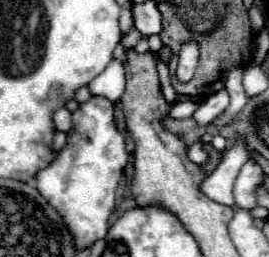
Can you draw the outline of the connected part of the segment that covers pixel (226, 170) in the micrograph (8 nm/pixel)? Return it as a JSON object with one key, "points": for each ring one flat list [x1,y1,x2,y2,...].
{"points":[[238,139,230,149,224,151,222,161,218,163,218,167,214,169,214,173,210,173,206,177,206,181,200,185,202,193,206,197,210,197,216,203,222,205,234,205,234,197,232,197,232,185,242,169,242,165,250,159,248,149,244,139]]}

